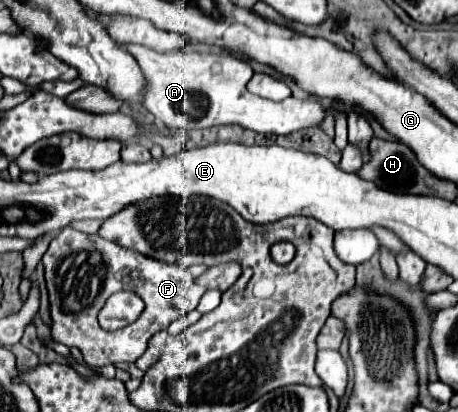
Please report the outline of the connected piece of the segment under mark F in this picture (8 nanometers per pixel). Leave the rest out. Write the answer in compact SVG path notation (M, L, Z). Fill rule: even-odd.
M65 227L51 239L41 263L45 267L51 305L51 337L67 347L77 347L89 367L121 361L133 363L147 349L149 339L157 331L167 329L173 321L193 311L207 291L205 287L197 287L191 273L179 263L161 263L99 235L85 235L71 227ZM133 271L137 273L137 279L131 279ZM115 291L137 293L145 301L145 311L135 323L111 333L99 327L97 313Z

